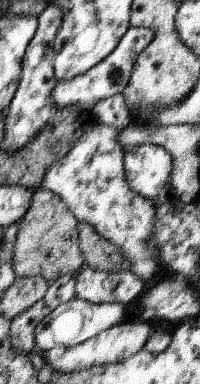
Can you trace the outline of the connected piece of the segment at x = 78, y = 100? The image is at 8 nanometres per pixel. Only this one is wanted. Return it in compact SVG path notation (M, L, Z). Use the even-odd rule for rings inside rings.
M130 27L115 50L105 60L71 80L58 80L55 90L51 92L55 106L66 109L67 106L83 106L84 110L91 110L100 100L121 94L131 78L132 68L139 56L155 36L155 31L149 27Z

